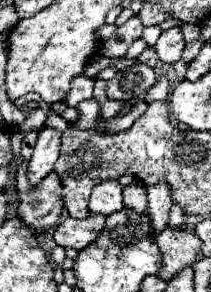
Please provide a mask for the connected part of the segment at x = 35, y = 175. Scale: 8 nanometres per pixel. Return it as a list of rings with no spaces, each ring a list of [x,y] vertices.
[[[43,127],[39,131],[39,139],[33,151],[33,157],[27,167],[27,179],[31,185],[37,185],[41,179],[45,179],[53,171],[53,163],[59,157],[59,139],[61,133]]]

